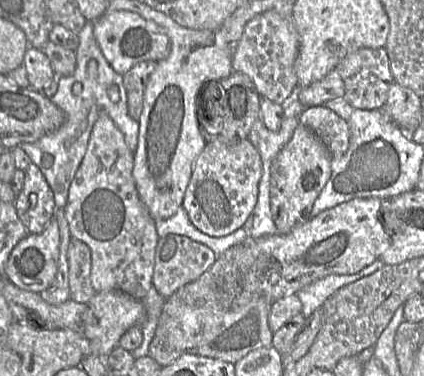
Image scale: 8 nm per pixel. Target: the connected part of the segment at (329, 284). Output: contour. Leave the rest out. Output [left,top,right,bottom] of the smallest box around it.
[297,258,383,319]

